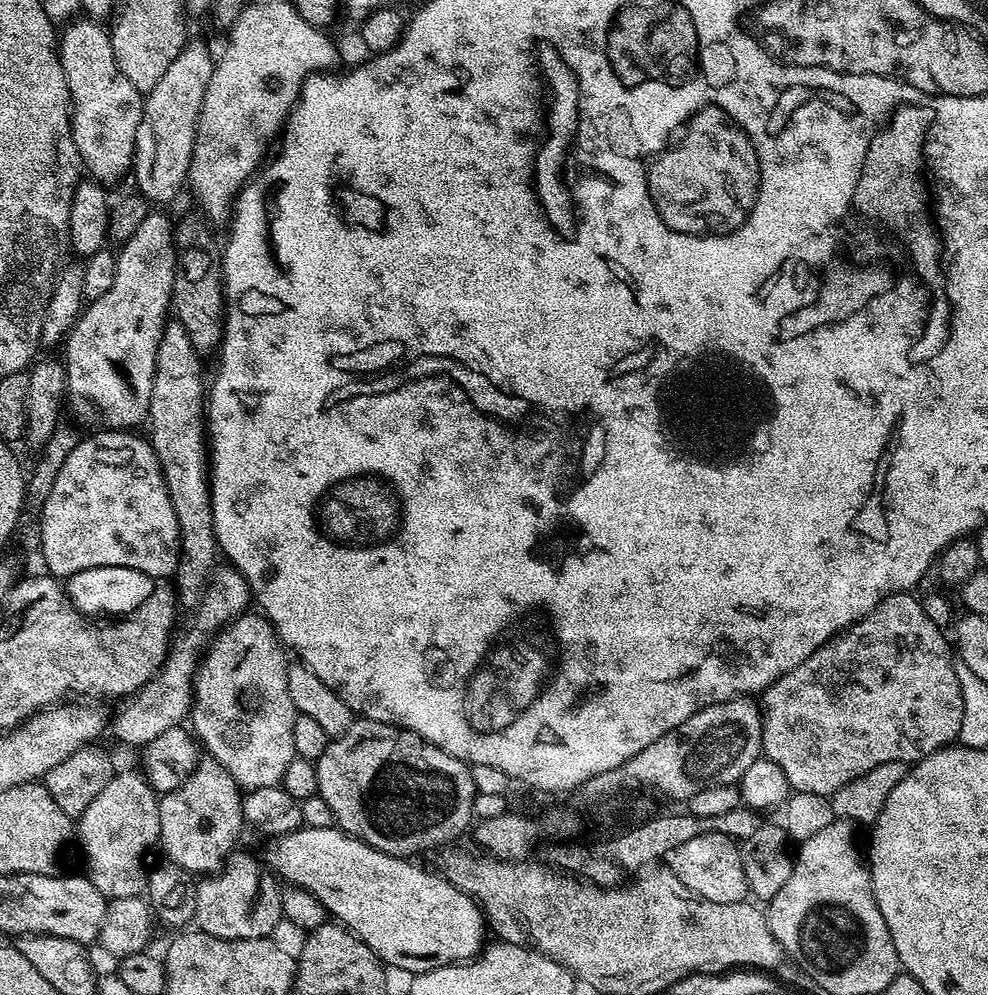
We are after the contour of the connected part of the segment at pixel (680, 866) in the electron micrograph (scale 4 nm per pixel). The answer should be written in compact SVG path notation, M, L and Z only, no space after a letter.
M711 832L690 838L690 842L682 842L682 846L666 857L666 866L686 890L694 890L694 894L710 902L738 902L749 895L746 870L742 866L743 854L741 845L732 837Z

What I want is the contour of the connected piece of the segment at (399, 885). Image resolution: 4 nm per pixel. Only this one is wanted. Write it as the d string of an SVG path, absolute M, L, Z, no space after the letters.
M301 826L295 832L269 839L267 843L268 849L262 856L269 869L281 881L288 880L284 882L291 887L305 888L314 894L329 917L366 942L389 969L401 968L407 974L419 974L447 964L463 964L479 956L485 947L486 917L475 899L458 890L443 875L436 873L435 876L419 868L411 859L374 850L335 826L328 829Z

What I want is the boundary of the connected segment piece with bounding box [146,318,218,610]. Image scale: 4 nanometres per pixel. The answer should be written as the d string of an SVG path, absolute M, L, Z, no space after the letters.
M169 319L164 326L162 334L162 342L158 342L158 358L156 359L156 369L154 370L154 386L150 394L150 410L146 421L147 427L152 427L152 436L150 435L150 443L154 454L160 463L160 472L164 475L166 482L166 490L170 494L170 506L174 506L174 514L178 518L178 526L180 527L180 561L176 567L176 575L174 577L174 588L178 593L178 600L181 605L186 606L185 609L191 610L199 604L200 599L204 597L204 591L208 589L208 582L212 578L212 573L217 567L218 549L216 547L216 535L214 534L214 510L212 509L212 486L210 483L210 437L206 431L206 376L200 373L200 360L202 354L194 346L194 342L190 342L190 334L186 330L186 326L182 324L180 319Z

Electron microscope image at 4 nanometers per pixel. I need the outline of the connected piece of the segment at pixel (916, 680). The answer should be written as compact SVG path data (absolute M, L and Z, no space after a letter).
M911 591L896 592L888 596L870 614L866 614L851 628L843 631L838 636L832 637L806 662L799 664L794 670L782 674L770 687L762 693L762 752L763 755L775 765L779 766L782 774L786 774L786 782L792 792L805 792L806 794L822 794L831 797L839 788L846 786L854 778L874 770L874 766L886 766L886 762L902 762L913 765L917 760L934 754L940 748L949 747L957 739L962 730L962 690L959 689L958 674L955 673L957 661L954 659L954 648L944 635L945 629L939 628L926 614L923 603L912 597Z

